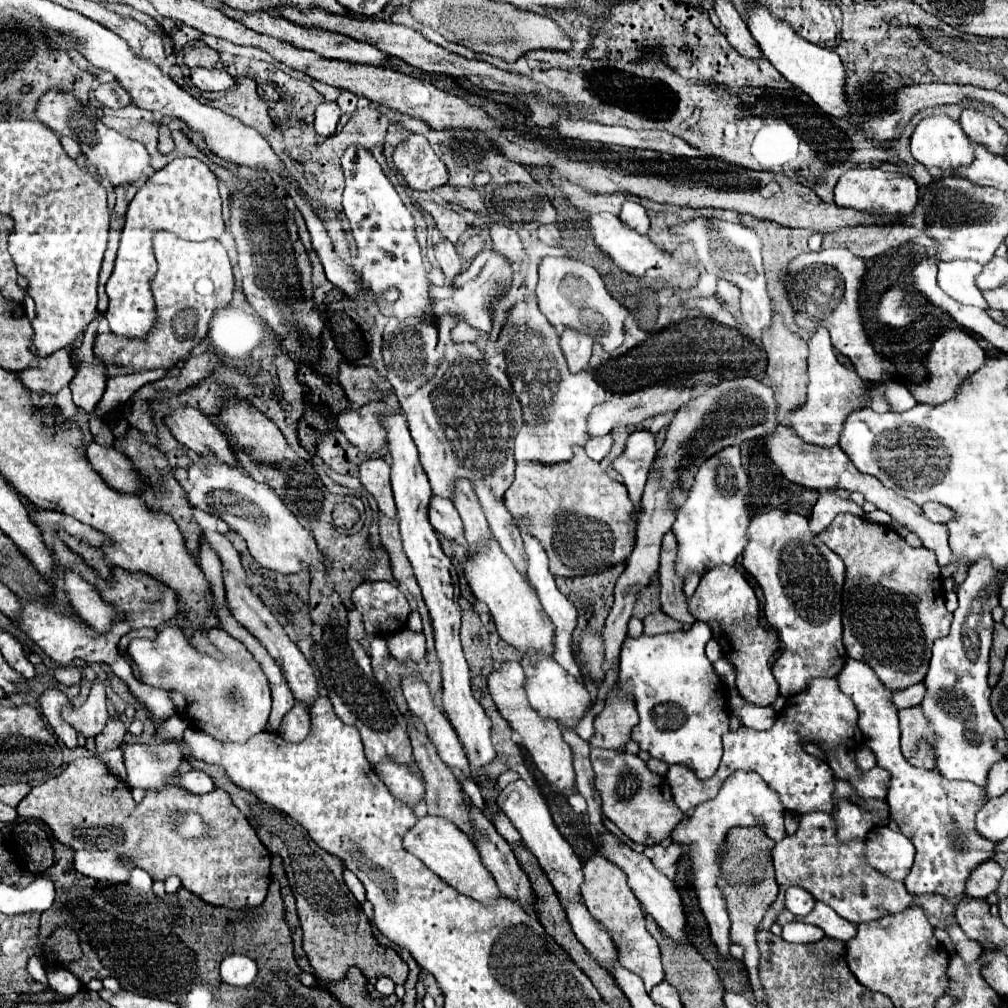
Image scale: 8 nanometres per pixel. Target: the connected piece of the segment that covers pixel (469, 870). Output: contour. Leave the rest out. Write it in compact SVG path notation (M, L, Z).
M439 816L419 818L417 824L405 834L403 844L411 854L419 856L427 868L431 868L441 880L445 880L449 886L453 886L461 894L465 894L481 904L493 904L495 900L501 898L497 882L491 876L491 872L487 872L485 864L481 862L481 856L479 856L475 844L469 840L467 834L463 834L459 828L455 828L455 824L451 824L449 820L439 818Z

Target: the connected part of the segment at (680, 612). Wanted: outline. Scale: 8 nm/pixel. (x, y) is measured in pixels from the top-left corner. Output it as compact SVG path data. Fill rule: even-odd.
M673 532L663 536L661 548L661 566L659 566L659 584L661 584L661 610L675 618L677 622L693 624L695 618L687 612L687 598L683 594L683 580L675 572L675 556L677 556L677 540Z

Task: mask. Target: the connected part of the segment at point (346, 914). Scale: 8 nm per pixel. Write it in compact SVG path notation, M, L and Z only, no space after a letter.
M191 760L195 768L205 768L213 778L217 788L223 788L231 794L235 806L247 816L249 824L255 828L259 840L269 848L269 852L279 854L289 878L289 886L293 890L295 902L297 902L297 912L299 912L299 922L303 928L303 950L323 982L333 982L333 980L343 980L347 970L351 966L357 966L365 978L379 978L387 976L395 984L405 984L407 978L407 964L403 958L393 950L393 948L383 948L377 938L371 932L371 924L367 916L363 914L359 902L351 894L351 890L343 882L343 870L345 864L337 856L329 854L327 850L319 848L313 838L307 834L307 830L289 818L287 814L263 804L253 792L247 792L231 780L227 780L227 774L223 768L215 766L209 768L205 764L199 764L197 760Z

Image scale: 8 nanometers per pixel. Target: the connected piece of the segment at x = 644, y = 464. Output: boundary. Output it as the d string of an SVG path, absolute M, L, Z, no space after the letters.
M637 430L627 438L625 450L613 460L613 470L623 476L623 484L629 490L629 498L635 508L641 504L645 480L653 458L657 454L657 436L649 430Z

